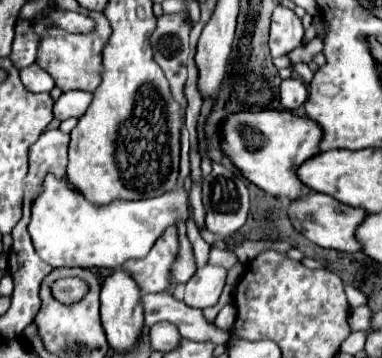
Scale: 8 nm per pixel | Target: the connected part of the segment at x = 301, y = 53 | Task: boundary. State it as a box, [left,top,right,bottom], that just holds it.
[286,40,322,64]

